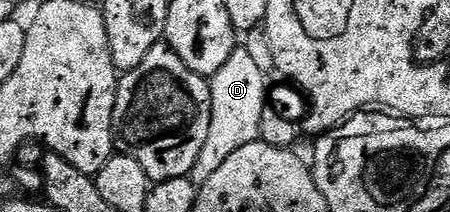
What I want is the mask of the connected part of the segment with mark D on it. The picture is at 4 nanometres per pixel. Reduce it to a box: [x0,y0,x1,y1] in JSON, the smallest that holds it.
[189,46,267,187]

